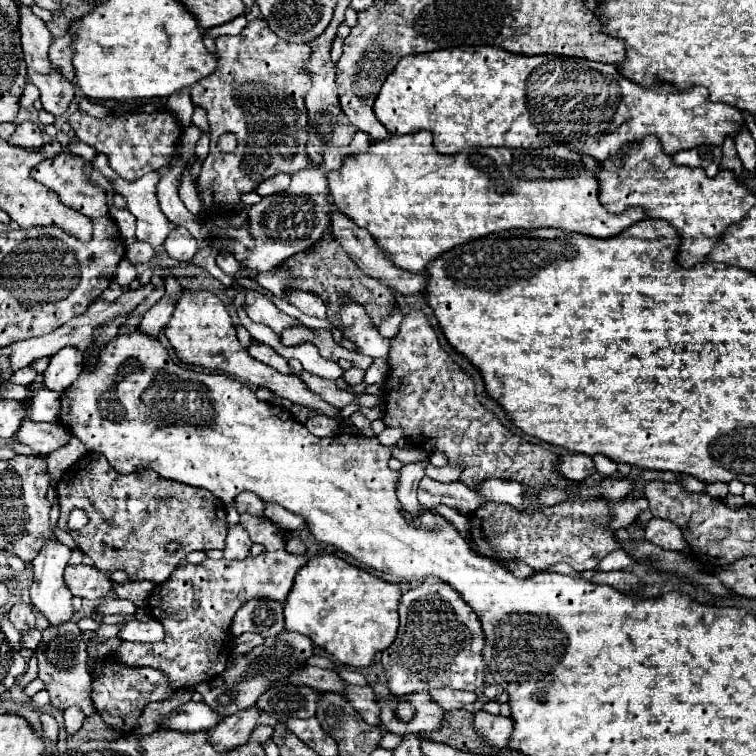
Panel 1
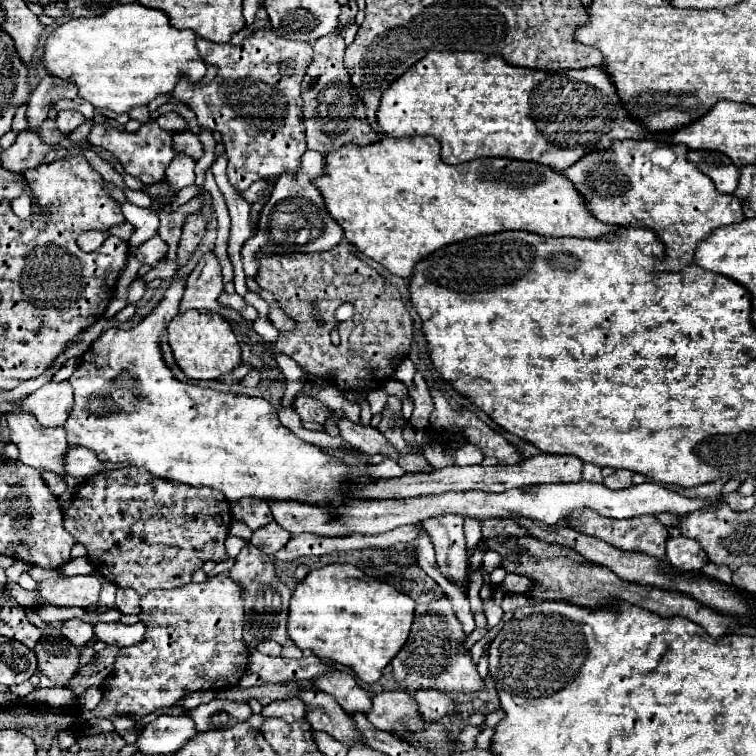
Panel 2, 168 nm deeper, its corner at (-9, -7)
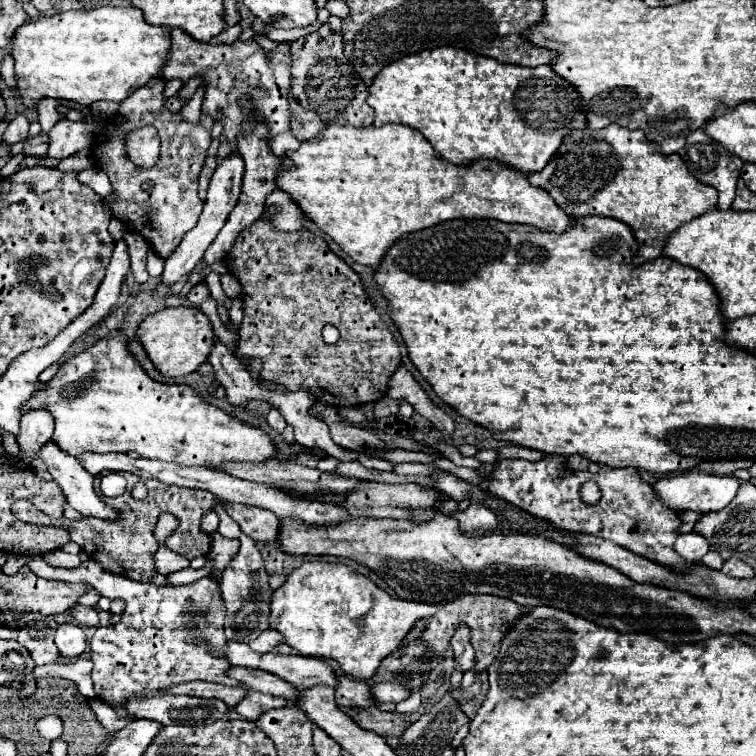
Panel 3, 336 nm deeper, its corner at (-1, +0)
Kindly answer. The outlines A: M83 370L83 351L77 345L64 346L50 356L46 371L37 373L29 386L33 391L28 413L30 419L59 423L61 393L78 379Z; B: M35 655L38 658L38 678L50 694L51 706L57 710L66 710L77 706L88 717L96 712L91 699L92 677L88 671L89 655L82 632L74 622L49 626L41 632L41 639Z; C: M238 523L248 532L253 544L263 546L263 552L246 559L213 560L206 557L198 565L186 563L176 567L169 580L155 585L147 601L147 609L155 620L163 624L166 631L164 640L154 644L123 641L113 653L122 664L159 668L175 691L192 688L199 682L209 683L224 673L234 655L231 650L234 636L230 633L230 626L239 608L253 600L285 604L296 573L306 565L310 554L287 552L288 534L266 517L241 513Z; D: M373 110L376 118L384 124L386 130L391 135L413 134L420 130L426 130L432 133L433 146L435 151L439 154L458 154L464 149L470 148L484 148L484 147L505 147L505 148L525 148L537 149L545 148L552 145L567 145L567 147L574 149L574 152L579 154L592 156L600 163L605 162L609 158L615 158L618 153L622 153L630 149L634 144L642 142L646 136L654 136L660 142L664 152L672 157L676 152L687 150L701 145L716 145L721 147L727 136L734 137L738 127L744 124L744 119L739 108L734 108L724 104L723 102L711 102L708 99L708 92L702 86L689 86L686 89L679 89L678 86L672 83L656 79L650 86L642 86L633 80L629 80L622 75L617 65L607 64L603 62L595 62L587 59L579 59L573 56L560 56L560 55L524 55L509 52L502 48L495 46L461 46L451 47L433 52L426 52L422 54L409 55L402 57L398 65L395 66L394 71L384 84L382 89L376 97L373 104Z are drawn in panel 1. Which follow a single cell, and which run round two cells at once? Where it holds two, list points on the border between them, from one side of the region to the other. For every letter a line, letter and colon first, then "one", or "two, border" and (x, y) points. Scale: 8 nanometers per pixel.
A: two, border (43, 373), (42, 382), (49, 389), (60, 393)
B: one
C: one
D: one

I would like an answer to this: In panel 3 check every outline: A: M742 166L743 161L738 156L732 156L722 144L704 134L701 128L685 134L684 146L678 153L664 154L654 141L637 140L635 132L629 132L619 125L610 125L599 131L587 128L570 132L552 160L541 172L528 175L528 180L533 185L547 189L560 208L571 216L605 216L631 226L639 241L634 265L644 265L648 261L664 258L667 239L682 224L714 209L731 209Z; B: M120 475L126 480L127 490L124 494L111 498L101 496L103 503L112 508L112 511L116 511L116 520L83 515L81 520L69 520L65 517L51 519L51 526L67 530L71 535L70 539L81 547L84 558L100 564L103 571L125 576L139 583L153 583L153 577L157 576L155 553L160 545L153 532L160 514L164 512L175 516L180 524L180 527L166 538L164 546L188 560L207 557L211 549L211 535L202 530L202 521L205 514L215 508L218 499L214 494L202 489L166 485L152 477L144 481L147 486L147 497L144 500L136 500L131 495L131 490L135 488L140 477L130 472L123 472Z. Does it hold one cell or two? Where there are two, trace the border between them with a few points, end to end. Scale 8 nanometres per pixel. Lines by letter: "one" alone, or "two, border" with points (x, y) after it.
A: two, border (678, 153), (690, 173), (696, 179), (712, 185), (717, 190), (717, 208)
B: one

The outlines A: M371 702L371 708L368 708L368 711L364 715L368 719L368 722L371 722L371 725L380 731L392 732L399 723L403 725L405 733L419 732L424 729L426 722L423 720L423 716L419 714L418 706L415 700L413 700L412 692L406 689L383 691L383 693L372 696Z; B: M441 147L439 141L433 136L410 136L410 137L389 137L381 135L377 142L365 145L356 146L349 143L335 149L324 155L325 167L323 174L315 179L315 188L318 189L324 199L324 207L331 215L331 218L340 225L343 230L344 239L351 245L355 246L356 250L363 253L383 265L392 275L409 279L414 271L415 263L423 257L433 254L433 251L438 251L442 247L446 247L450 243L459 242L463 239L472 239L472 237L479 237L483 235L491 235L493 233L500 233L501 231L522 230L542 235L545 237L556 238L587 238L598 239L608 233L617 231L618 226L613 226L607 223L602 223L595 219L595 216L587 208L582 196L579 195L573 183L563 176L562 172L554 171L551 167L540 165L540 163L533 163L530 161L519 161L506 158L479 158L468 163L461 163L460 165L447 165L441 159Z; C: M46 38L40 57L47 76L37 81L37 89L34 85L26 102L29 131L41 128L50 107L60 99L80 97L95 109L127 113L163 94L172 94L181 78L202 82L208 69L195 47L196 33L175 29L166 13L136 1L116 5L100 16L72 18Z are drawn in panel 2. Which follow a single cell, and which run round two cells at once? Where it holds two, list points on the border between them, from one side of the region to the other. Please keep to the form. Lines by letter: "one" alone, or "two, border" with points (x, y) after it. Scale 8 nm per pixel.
A: one
B: one
C: two, border (47, 76), (56, 76), (71, 82), (76, 87), (76, 94), (78, 96)

